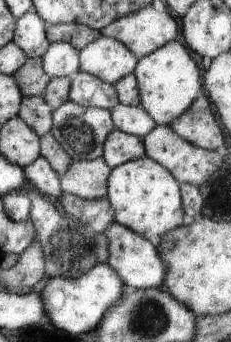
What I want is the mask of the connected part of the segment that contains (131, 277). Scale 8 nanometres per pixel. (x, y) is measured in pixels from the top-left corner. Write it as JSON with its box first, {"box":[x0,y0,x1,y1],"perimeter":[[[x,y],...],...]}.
{"box":[105,221,169,290],"perimeter":[[[115,221],[105,234],[108,236],[108,250],[110,250],[110,256],[105,264],[114,267],[119,272],[126,286],[140,290],[152,288],[162,290],[164,288],[169,267],[163,260],[158,243],[148,239],[146,235],[136,234],[134,230],[129,230],[126,226],[121,226]]]}

